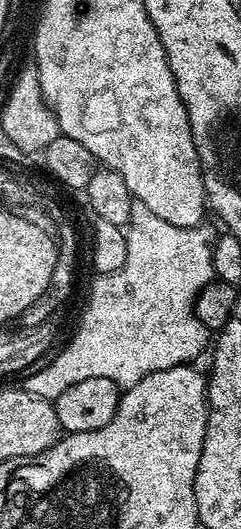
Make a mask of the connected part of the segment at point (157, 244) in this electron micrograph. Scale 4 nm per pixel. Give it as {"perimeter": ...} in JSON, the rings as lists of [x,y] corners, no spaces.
{"perimeter":[[[134,206],[131,221],[125,231],[127,261],[123,261],[123,269],[113,275],[97,275],[94,278],[77,332],[70,337],[69,344],[61,352],[58,350],[48,362],[24,376],[24,390],[52,401],[59,397],[59,393],[63,393],[63,389],[79,381],[87,381],[87,377],[109,377],[124,389],[147,377],[147,373],[180,367],[193,361],[211,343],[211,332],[203,325],[203,321],[199,321],[193,311],[193,303],[198,293],[215,279],[211,261],[214,238],[215,231],[208,225],[176,227],[155,217],[155,213],[146,207]]]}

